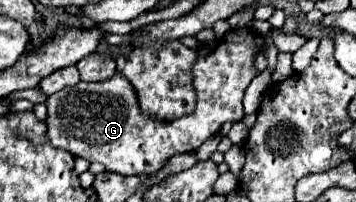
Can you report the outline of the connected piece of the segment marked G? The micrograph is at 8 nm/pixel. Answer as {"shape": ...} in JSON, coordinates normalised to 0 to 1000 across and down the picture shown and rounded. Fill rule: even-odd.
{"shape":[[[691,134],[691,144],[680,144],[680,163],[674,163],[674,144],[646,144],[584,272],[556,272],[545,342],[539,342],[545,441],[556,460],[556,530],[545,540],[545,559],[528,559],[522,579],[506,579],[489,599],[433,599],[427,579],[410,579],[410,559],[399,559],[399,540],[388,540],[388,470],[376,470],[376,431],[343,381],[337,351],[326,351],[326,371],[309,401],[270,401],[270,411],[225,401],[202,431],[174,441],[135,480],[135,500],[129,500],[135,678],[152,728],[185,738],[208,777],[230,777],[253,807],[281,797],[315,856],[427,866],[427,856],[449,847],[449,827],[461,827],[483,767],[556,748],[556,728],[584,678],[601,678],[635,599],[652,599],[652,609],[680,599],[685,450],[702,421],[702,401],[725,371],[713,292],[730,252],[742,252],[742,183],[730,163],[713,163],[713,144]]]}

